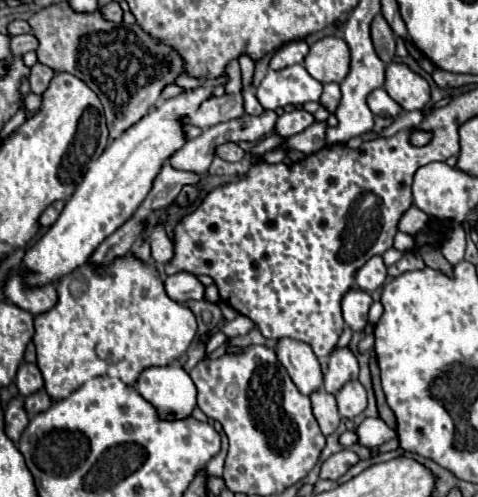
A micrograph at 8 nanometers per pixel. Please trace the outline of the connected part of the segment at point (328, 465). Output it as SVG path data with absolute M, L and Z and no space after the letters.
M343 449L343 451L331 455L331 457L321 465L321 479L337 481L337 479L343 477L357 461L359 461L357 453L353 453L353 451L349 451L349 449Z

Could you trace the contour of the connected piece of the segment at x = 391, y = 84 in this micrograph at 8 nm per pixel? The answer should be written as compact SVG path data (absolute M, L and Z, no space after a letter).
M401 63L387 65L385 91L391 95L395 103L401 105L403 111L423 109L431 101L429 83Z

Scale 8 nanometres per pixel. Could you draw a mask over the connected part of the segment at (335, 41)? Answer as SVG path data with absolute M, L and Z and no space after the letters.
M323 37L311 45L305 57L305 67L313 79L319 83L341 83L349 73L349 47L337 37Z

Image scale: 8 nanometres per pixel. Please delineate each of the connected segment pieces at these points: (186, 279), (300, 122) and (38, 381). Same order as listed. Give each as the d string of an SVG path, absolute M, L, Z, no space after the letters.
M185 271L167 275L163 285L165 285L165 293L177 303L187 303L189 299L203 299L205 293L201 281L193 273L185 273Z
M295 109L295 111L285 111L283 115L279 115L277 123L275 123L275 133L279 137L291 137L301 133L303 129L307 129L313 123L313 115L307 113L305 109Z
M21 363L21 365L19 365L15 383L17 383L17 389L19 389L21 397L27 397L27 395L43 389L41 371L39 371L37 365L33 365L33 363Z

